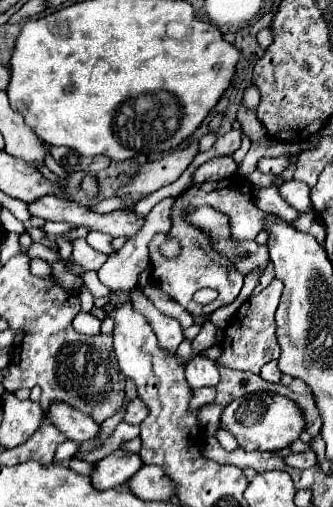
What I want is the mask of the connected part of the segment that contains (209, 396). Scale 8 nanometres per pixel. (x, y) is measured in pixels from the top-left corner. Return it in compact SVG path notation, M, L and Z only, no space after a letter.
M203 387L203 389L195 389L193 397L191 397L189 409L194 410L207 403L215 401L215 387Z

